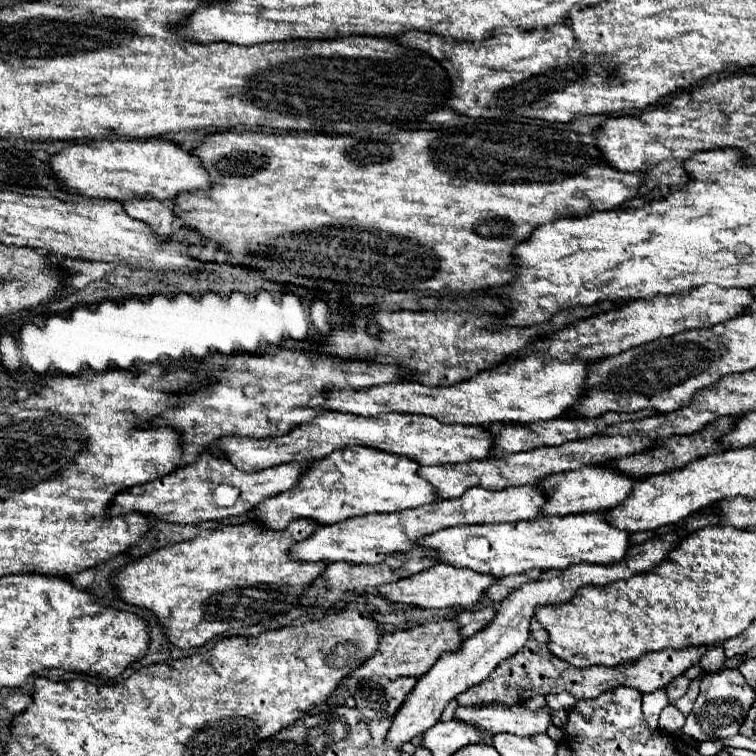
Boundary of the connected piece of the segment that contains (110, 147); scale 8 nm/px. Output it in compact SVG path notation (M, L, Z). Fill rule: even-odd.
M159 138L149 140L91 140L71 144L49 158L55 176L63 180L63 188L79 192L79 196L111 198L111 200L133 200L133 198L155 198L173 200L181 192L195 188L209 188L209 174L191 152L179 148L173 142Z

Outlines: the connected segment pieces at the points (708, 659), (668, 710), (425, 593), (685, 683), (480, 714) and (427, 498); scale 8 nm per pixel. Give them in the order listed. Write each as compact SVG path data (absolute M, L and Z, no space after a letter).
M707 648L705 656L701 658L701 666L705 668L705 672L717 672L723 668L723 662L725 662L725 654L723 654L723 648Z
M669 704L669 706L663 708L663 712L661 712L661 716L659 716L659 728L661 728L661 730L675 734L683 724L685 724L685 716L679 714L679 710L677 710L675 706Z
M435 564L433 568L427 568L419 574L413 574L409 578L401 578L391 584L381 584L379 596L389 600L389 602L399 602L405 606L413 608L447 608L447 606L459 606L459 608L471 608L475 606L481 598L483 592L495 582L493 576L489 574L477 574L469 568L453 568L449 564Z
M679 676L679 678L675 678L675 680L673 680L673 684L671 684L671 686L667 686L669 700L671 700L671 702L675 702L679 696L683 696L683 694L687 692L689 684L691 684L691 680L689 680L687 676Z
M483 704L455 710L455 718L479 728L479 732L491 732L493 736L499 732L509 732L517 736L535 736L545 732L551 726L551 710L529 712L523 706L507 706L507 704Z
M347 446L311 462L311 468L299 476L299 484L293 490L275 498L271 496L263 500L263 504L255 506L255 522L263 524L263 528L275 530L283 530L297 518L307 518L317 524L335 524L351 516L365 516L373 512L389 514L439 500L435 488L423 480L417 470L419 464L405 456L379 452L367 446Z

